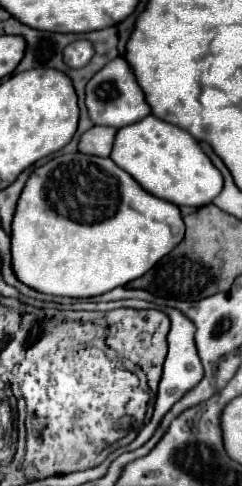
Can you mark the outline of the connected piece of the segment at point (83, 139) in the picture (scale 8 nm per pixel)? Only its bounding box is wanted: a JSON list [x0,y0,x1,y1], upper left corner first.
[78,126,116,156]

